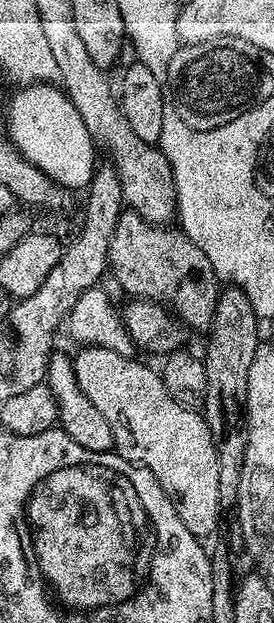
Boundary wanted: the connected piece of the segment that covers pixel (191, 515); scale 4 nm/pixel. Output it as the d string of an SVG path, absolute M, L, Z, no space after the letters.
M85 345L77 348L72 357L74 375L78 379L78 387L98 407L98 412L110 423L112 443L115 452L134 465L142 465L149 469L158 479L162 491L174 503L176 513L186 523L186 531L196 537L207 539L220 525L220 488L218 487L218 451L214 439L210 435L210 427L204 421L203 412L178 403L166 391L166 383L155 368L135 361L135 356L125 355L97 345Z

